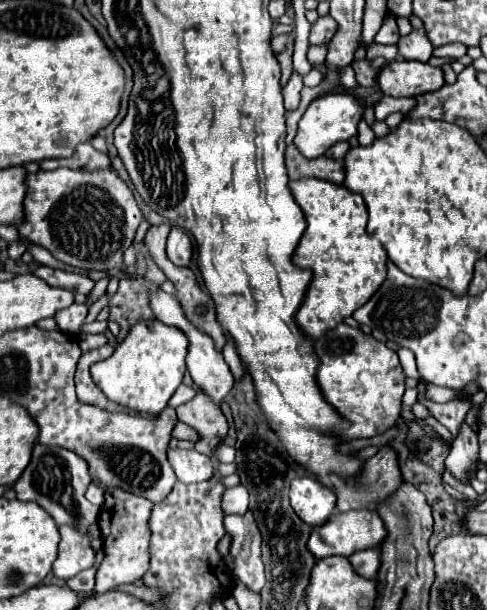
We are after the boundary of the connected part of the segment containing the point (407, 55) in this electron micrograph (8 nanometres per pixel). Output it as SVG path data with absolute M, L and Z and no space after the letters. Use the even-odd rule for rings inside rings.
M413 29L409 35L403 35L397 41L399 57L403 59L415 59L415 61L427 61L433 53L433 45L425 35L425 29Z

